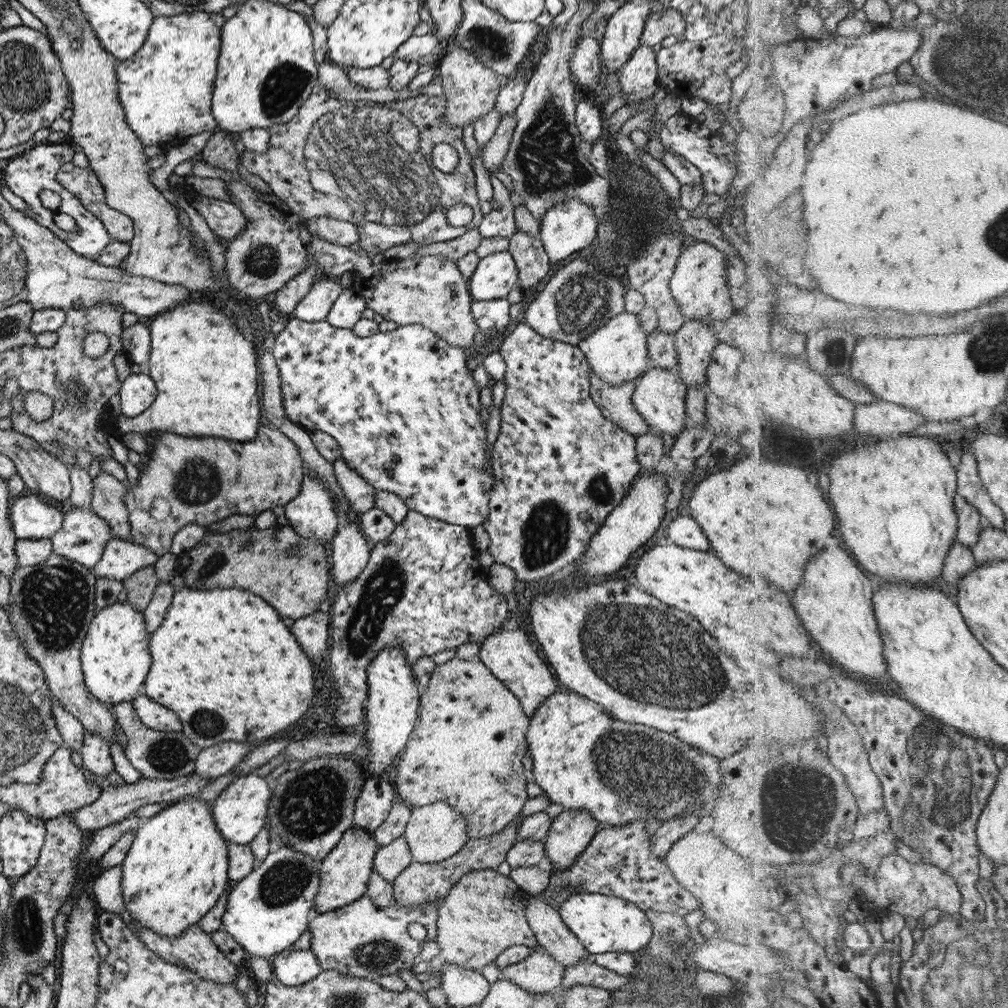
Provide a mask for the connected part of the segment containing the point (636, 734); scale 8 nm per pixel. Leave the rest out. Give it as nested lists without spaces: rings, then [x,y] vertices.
[[[573,691],[559,692],[544,698],[528,719],[529,726],[525,731],[524,737],[526,738],[527,750],[529,751],[532,762],[534,783],[546,794],[549,802],[561,804],[564,810],[583,809],[584,811],[589,811],[591,816],[594,816],[598,829],[609,828],[609,826],[623,826],[623,824],[629,824],[629,822],[648,822],[648,820],[653,818],[662,820],[661,822],[663,822],[669,820],[669,818],[673,819],[673,816],[677,816],[677,814],[681,814],[681,812],[685,812],[685,810],[689,810],[689,808],[691,808],[691,810],[697,810],[699,806],[703,806],[705,810],[709,808],[709,810],[705,812],[705,816],[707,816],[714,803],[716,792],[718,795],[718,788],[720,787],[722,779],[722,774],[719,770],[719,758],[707,756],[707,753],[703,754],[701,750],[695,750],[695,748],[683,744],[681,740],[675,738],[675,735],[669,732],[661,732],[647,726],[629,724],[614,719],[606,713],[599,704],[595,704],[592,700],[577,695]]]

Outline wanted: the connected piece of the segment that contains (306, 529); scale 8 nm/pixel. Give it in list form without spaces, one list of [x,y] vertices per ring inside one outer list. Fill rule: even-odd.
[[[311,475],[302,476],[299,492],[287,504],[284,504],[284,517],[300,537],[317,540],[327,547],[337,529],[336,502],[332,499],[328,488]]]

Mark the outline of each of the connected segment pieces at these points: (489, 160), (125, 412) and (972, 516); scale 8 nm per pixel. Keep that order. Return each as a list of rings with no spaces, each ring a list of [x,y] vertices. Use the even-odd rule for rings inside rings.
[[[514,114],[503,115],[498,120],[495,133],[491,136],[491,139],[480,148],[482,150],[482,159],[484,167],[488,170],[488,175],[494,174],[494,170],[500,168],[501,161],[505,156],[505,153],[509,149],[511,136],[513,135],[513,129],[515,129],[516,118]]]
[[[129,373],[118,388],[122,418],[141,414],[154,402],[156,388],[153,379],[145,373]]]
[[[959,494],[955,497],[955,508],[958,513],[958,541],[972,547],[975,543],[979,542],[980,534],[983,532],[985,526],[985,519],[968,500]]]

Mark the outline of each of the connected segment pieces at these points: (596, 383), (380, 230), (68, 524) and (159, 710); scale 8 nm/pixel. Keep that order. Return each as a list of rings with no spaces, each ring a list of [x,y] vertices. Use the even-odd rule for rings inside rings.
[[[588,368],[590,382],[589,394],[601,414],[616,427],[627,431],[634,437],[650,431],[646,420],[638,413],[631,402],[635,382],[627,381],[612,385],[601,380]]]
[[[316,84],[309,94],[308,98],[301,104],[298,112],[289,119],[289,122],[285,124],[275,124],[268,128],[269,134],[269,146],[267,150],[262,153],[256,153],[251,150],[244,150],[240,154],[240,164],[244,170],[244,174],[253,174],[259,176],[267,186],[272,190],[272,194],[277,196],[279,200],[286,204],[287,208],[299,217],[303,217],[306,220],[309,218],[333,218],[337,220],[347,221],[355,225],[358,232],[358,240],[356,244],[366,251],[372,253],[383,252],[391,246],[403,244],[405,242],[414,242],[417,246],[421,244],[431,244],[434,242],[441,242],[451,240],[460,233],[465,233],[472,228],[475,228],[482,219],[480,212],[480,202],[477,202],[477,195],[475,192],[474,172],[470,166],[470,156],[467,148],[463,146],[463,140],[461,140],[462,128],[453,128],[453,126],[447,126],[444,123],[443,115],[443,98],[439,96],[424,96],[420,95],[417,98],[403,98],[403,100],[391,100],[391,102],[371,102],[371,100],[336,100],[335,98],[329,98],[329,94],[323,90],[321,85]],[[437,144],[449,144],[453,150],[458,152],[458,163],[451,172],[439,172],[432,164],[429,164],[430,152],[433,146]],[[453,204],[467,204],[473,208],[473,220],[465,226],[455,228],[445,220],[445,212],[447,208],[453,206]]]
[[[67,508],[63,524],[50,536],[52,553],[92,569],[101,559],[112,532],[105,519],[89,509]]]
[[[139,693],[132,700],[132,705],[140,723],[147,728],[163,732],[171,730],[173,732],[180,732],[182,730],[179,717],[149,697]]]

